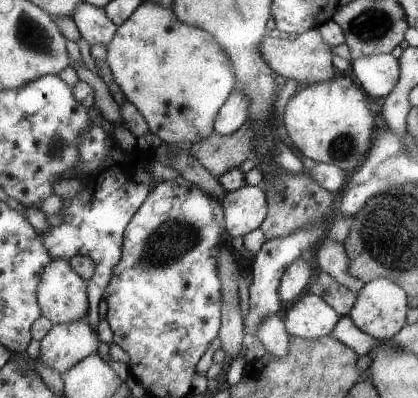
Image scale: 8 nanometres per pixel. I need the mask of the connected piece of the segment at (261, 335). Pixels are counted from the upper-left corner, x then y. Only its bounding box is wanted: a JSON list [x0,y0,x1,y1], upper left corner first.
[256,314,291,356]

